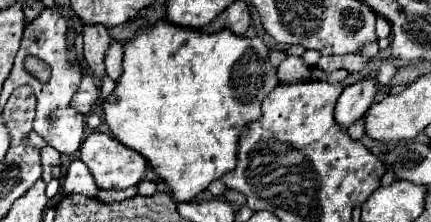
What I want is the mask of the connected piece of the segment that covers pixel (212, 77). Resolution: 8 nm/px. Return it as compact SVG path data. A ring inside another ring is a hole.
M160 20L124 44L124 72L112 96L102 104L104 118L118 142L148 160L154 174L168 184L176 202L194 202L210 182L220 180L236 168L236 148L242 132L250 122L260 120L266 92L272 92L280 84L268 54L270 48L262 38L232 36L232 32L202 34Z

